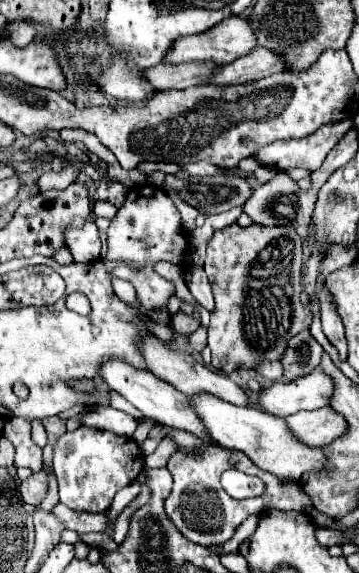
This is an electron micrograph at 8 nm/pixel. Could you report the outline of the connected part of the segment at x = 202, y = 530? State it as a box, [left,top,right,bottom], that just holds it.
[165,447,311,545]

